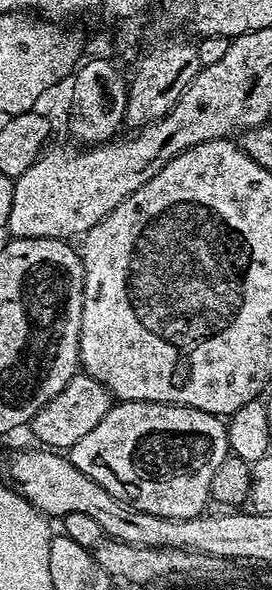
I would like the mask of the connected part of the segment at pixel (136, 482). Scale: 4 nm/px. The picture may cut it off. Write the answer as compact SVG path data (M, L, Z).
M122 401L110 405L107 416L103 416L103 420L99 420L99 424L95 424L95 428L91 428L91 432L87 432L87 436L83 436L83 440L79 440L79 444L69 447L67 451L67 457L75 464L75 468L79 468L79 472L83 472L83 476L91 476L91 480L95 480L95 484L99 484L99 488L111 492L111 496L115 496L120 502L126 502L128 506L134 506L136 510L163 518L202 517L206 513L205 505L210 505L211 502L211 480L215 480L215 472L219 472L219 464L223 464L223 460L230 457L230 454L229 431L226 423L216 414L208 414L190 406L170 406L168 402Z

